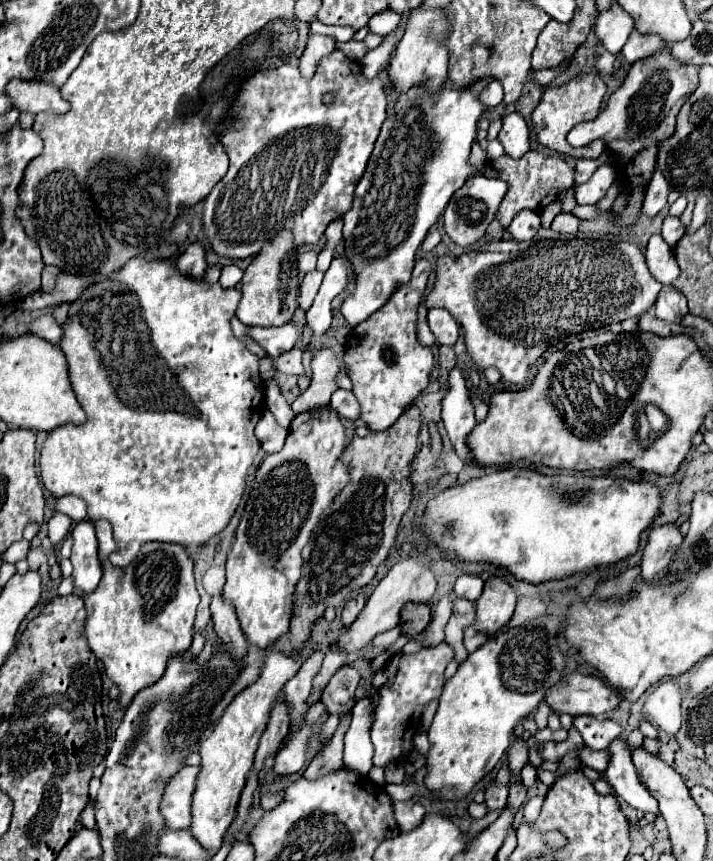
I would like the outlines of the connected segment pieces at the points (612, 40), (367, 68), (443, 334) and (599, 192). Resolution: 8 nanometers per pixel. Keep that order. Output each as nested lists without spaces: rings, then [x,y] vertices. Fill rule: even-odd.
[[[615,3],[611,11],[601,11],[597,15],[593,31],[597,39],[607,47],[607,51],[617,55],[633,31],[633,19]]]
[[[395,33],[383,37],[383,43],[381,43],[377,49],[369,51],[369,53],[363,57],[363,61],[361,61],[361,65],[363,65],[363,75],[375,77],[375,75],[389,63],[389,59],[391,59],[391,55],[393,55],[393,49],[395,49],[395,39],[393,39],[393,37],[395,37]]]
[[[429,309],[429,327],[437,345],[455,345],[459,337],[459,325],[447,309]]]
[[[607,163],[599,165],[587,183],[575,187],[577,203],[579,205],[595,205],[607,193],[607,189],[611,187],[613,181],[615,181],[615,171],[611,173],[611,165],[607,165]]]

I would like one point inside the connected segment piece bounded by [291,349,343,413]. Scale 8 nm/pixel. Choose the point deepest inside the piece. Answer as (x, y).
(326, 364)

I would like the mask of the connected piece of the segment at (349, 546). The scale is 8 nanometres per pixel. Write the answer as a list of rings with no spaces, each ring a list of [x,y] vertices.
[[[411,405],[387,431],[379,433],[369,433],[367,437],[353,437],[353,441],[343,449],[341,461],[347,465],[351,481],[337,493],[335,501],[327,507],[327,513],[323,513],[321,521],[315,525],[309,543],[303,549],[303,567],[301,567],[301,579],[295,587],[295,597],[293,597],[293,619],[291,619],[291,645],[295,651],[303,649],[309,643],[313,625],[323,619],[325,609],[331,607],[341,607],[347,599],[347,593],[357,591],[365,587],[377,573],[377,567],[381,561],[385,561],[395,535],[399,521],[403,513],[411,505],[413,497],[413,483],[409,481],[409,465],[413,461],[415,449],[417,449],[417,437],[419,437],[419,409]]]

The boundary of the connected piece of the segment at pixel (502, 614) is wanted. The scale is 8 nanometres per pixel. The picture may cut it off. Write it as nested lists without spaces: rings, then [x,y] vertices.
[[[499,577],[485,581],[483,593],[477,599],[473,627],[485,635],[497,635],[511,619],[515,611],[515,601],[515,589],[507,581]]]

